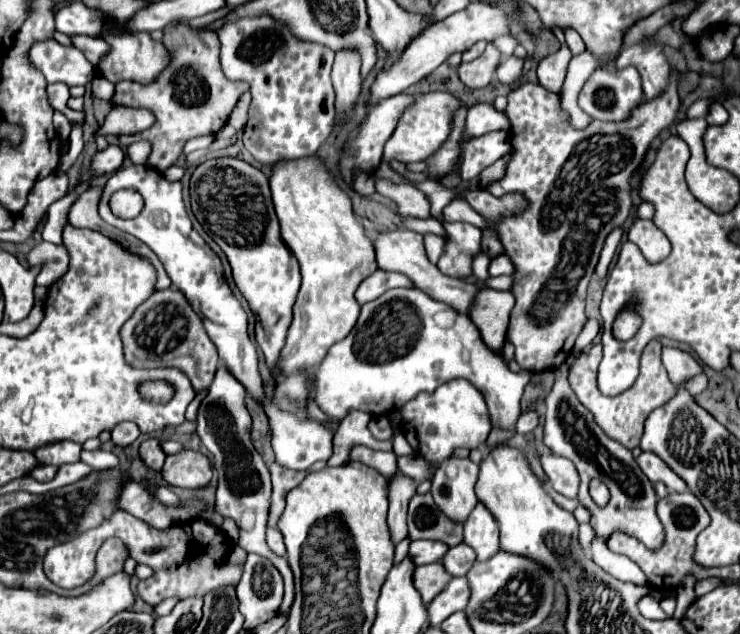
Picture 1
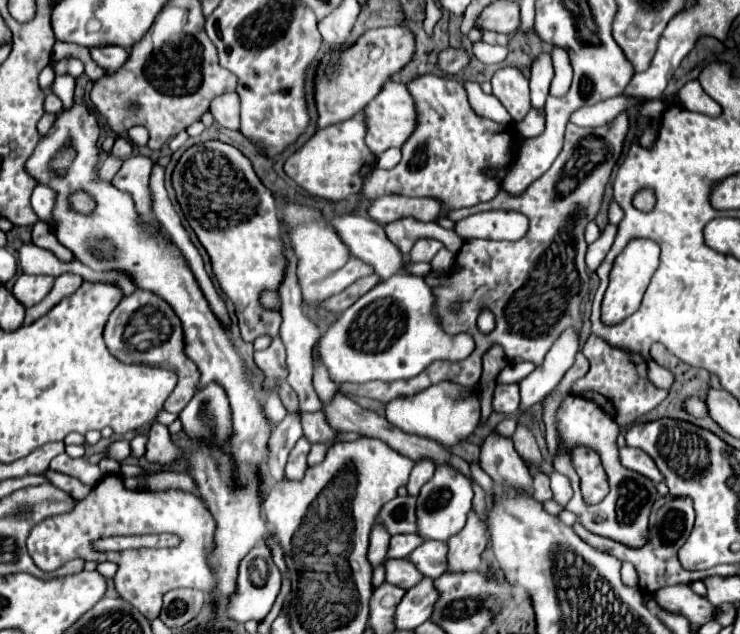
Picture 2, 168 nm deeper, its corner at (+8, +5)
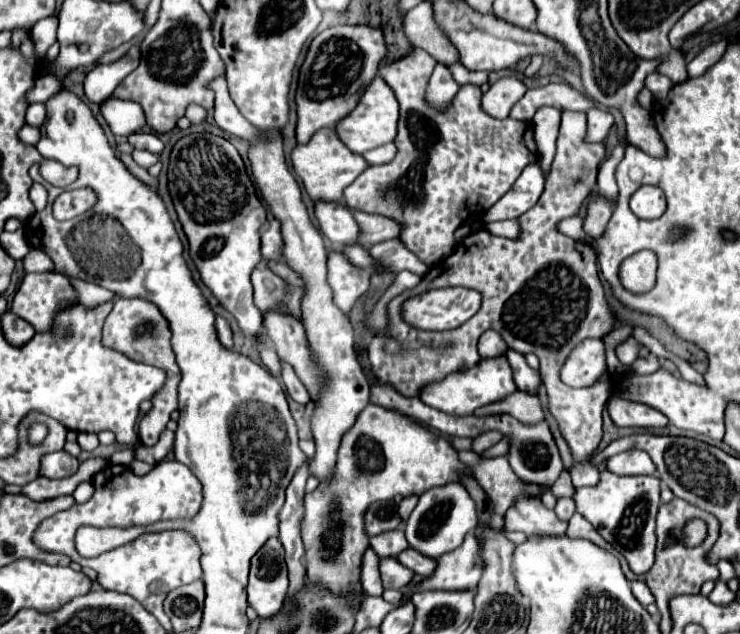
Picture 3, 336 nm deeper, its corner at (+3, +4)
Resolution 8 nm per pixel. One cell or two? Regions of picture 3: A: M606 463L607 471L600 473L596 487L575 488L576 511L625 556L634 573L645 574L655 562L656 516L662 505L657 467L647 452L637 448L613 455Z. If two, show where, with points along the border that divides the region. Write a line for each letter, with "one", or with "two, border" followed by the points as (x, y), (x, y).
A: two, border (607, 470), (624, 475), (656, 475)

